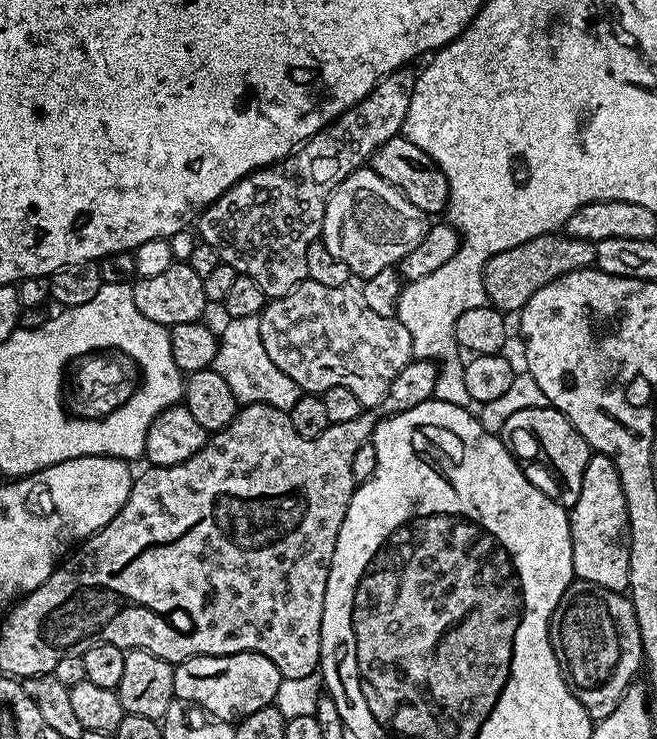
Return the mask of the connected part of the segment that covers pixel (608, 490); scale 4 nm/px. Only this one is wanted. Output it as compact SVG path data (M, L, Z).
M593 454L588 460L586 474L582 474L582 490L578 494L578 502L570 510L570 534L572 535L572 570L577 580L594 582L594 586L602 586L606 590L627 593L630 578L630 522L626 518L626 494L622 494L622 478L618 478L618 470L609 456Z

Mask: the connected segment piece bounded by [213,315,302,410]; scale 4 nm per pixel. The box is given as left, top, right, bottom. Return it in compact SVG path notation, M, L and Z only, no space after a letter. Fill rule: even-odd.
M247 315L245 318L230 318L223 330L220 330L219 348L215 354L213 368L228 383L230 390L239 405L265 404L275 408L290 409L302 395L302 390L274 362L270 362L270 354L266 354L266 346L262 346L260 317Z

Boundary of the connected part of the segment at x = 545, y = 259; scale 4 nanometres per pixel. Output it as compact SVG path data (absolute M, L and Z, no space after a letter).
M567 234L535 236L533 240L527 240L510 250L502 250L498 254L494 254L486 262L484 267L484 289L488 295L487 303L505 314L519 313L520 309L526 306L526 302L530 302L530 298L534 298L534 294L538 294L538 290L542 290L542 286L546 286L574 270L591 268L595 263L596 246L591 240L574 238Z

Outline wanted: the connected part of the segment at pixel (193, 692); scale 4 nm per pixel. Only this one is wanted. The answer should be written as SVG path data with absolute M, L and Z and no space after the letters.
M257 652L229 656L195 656L174 667L174 697L203 708L217 720L239 722L246 714L273 703L281 682L280 671L270 658Z

